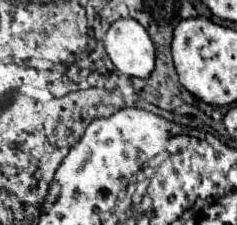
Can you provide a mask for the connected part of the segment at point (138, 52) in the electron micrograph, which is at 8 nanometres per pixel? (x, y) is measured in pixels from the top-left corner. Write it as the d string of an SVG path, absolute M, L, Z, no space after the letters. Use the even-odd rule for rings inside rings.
M117 19L105 35L105 51L113 65L131 77L149 77L155 65L155 47L145 27L135 19Z

